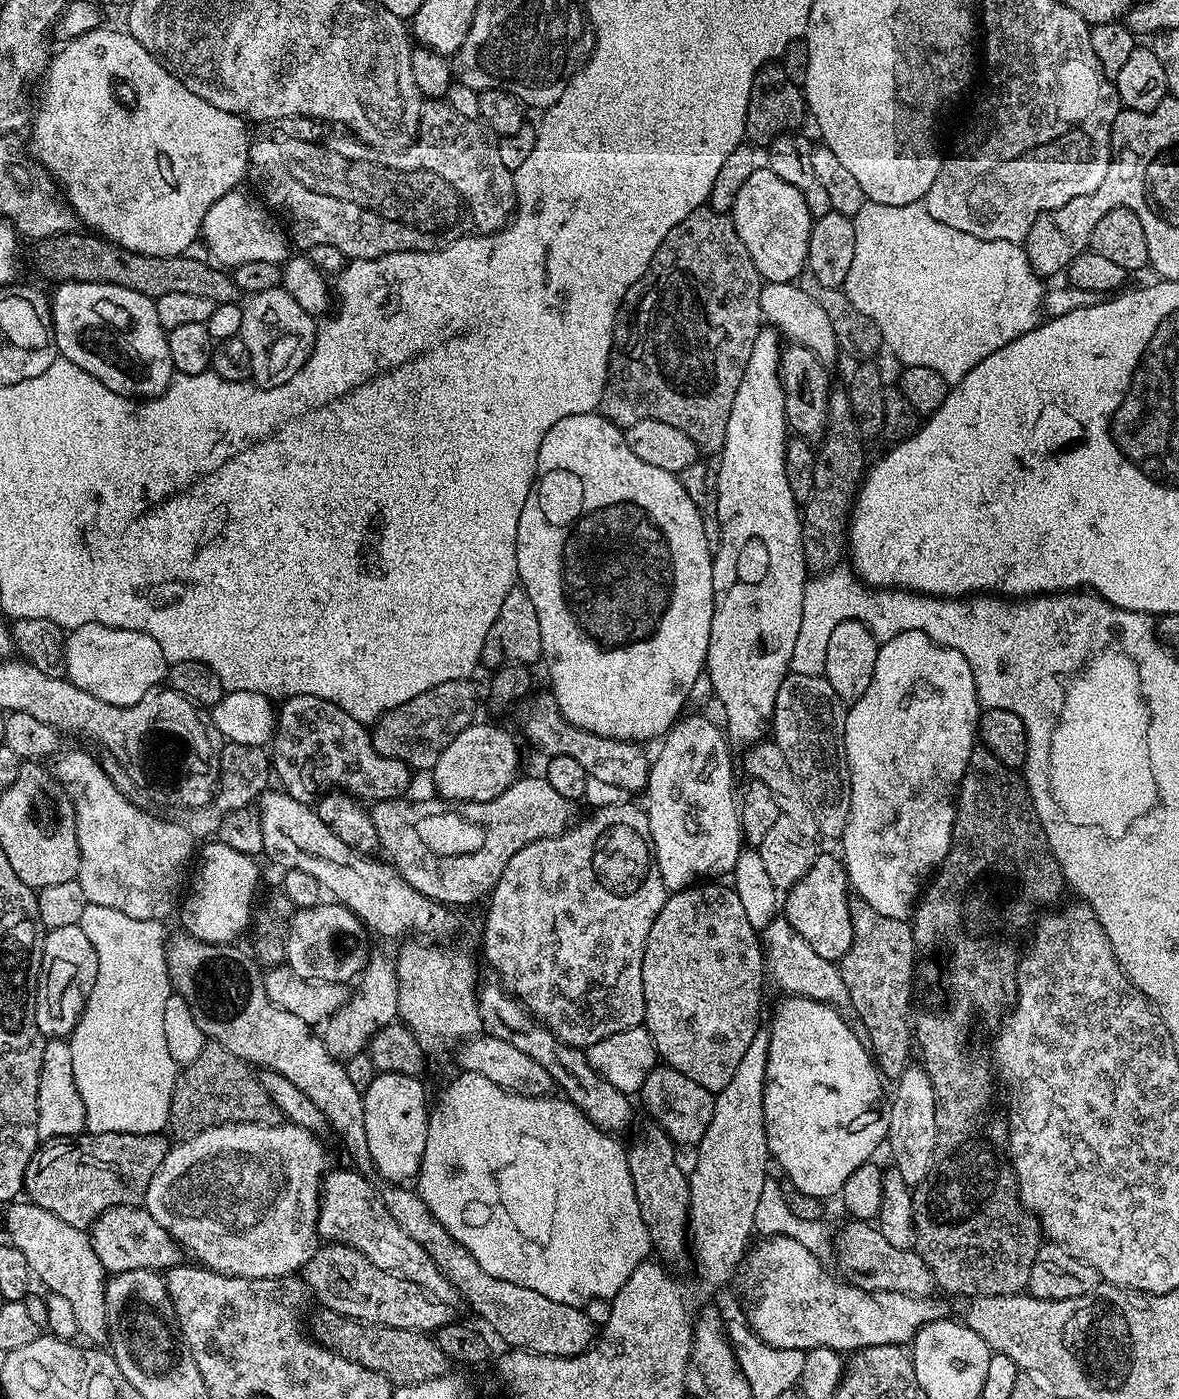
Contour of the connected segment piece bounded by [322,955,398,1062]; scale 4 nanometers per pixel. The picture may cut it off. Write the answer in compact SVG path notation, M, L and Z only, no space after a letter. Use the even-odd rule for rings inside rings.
M373 955L364 965L356 986L356 993L353 996L351 993L345 999L344 1005L326 1021L322 1028L322 1039L326 1050L334 1059L341 1062L348 1061L351 1056L365 1051L372 1035L393 1023L398 1016L398 986L396 970L391 959Z

